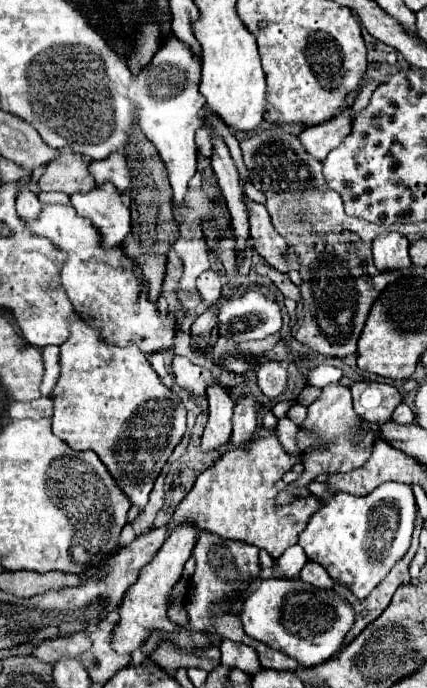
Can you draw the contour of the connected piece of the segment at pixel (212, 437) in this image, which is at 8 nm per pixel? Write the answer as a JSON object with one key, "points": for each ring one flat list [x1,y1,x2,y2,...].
{"points":[[211,386,207,390,207,400,209,400,209,422,201,438,203,452,211,452,229,444,231,418,233,418,233,406,235,406,227,390,221,386]]}

